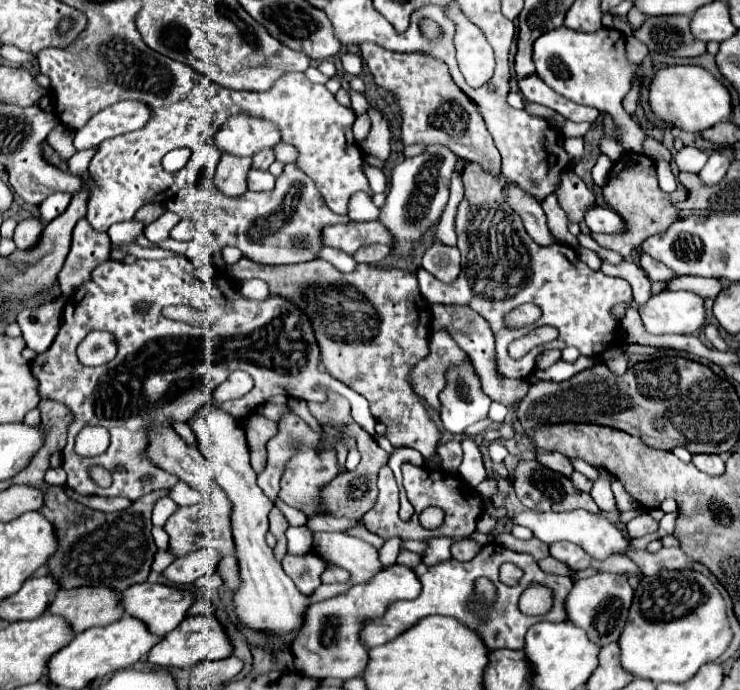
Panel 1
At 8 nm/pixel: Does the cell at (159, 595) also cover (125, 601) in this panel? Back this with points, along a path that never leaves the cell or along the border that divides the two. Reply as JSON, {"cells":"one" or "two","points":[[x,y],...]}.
{"cells":"one","points":[[158,594]]}

